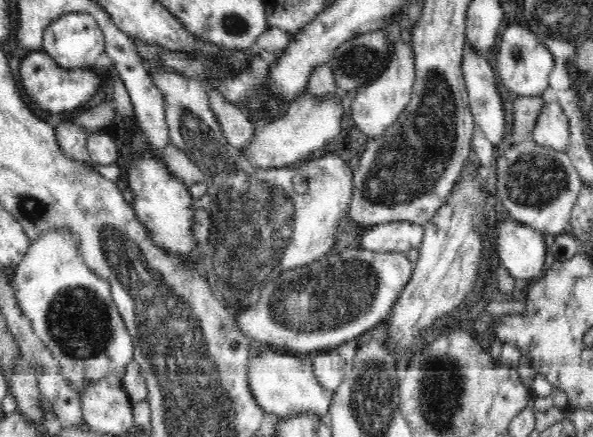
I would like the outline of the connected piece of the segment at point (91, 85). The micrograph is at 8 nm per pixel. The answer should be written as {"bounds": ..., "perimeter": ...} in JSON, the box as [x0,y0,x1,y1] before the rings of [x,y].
{"bounds":[19,49,102,114],"perimeter":[[[43,49],[27,52],[21,60],[19,71],[20,82],[22,82],[28,102],[40,106],[42,110],[46,110],[50,114],[72,112],[74,108],[83,106],[101,86],[102,73],[95,68],[95,65],[89,70],[64,71]]]}

